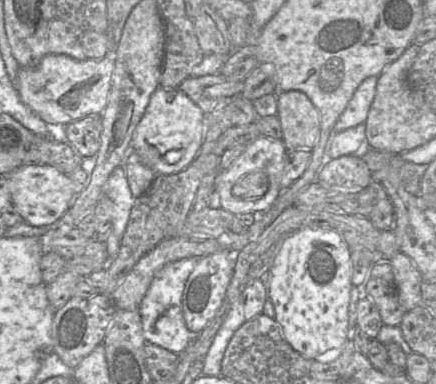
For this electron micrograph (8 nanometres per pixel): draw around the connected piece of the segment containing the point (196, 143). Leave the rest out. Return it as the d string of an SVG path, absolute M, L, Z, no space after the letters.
M159 86L150 97L130 142L130 149L156 174L177 173L191 164L204 141L203 111L178 87Z

